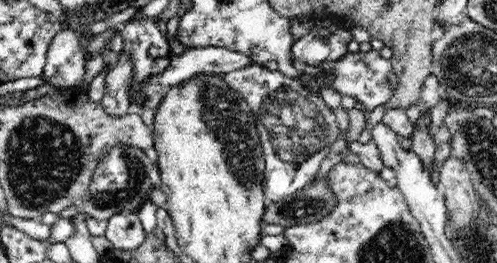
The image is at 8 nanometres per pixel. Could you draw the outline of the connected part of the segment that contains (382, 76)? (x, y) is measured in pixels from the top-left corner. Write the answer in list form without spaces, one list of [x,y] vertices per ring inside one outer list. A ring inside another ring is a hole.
[[[371,49],[367,52],[348,52],[341,60],[335,60],[335,64],[333,64],[330,73],[326,77],[321,75],[312,76],[305,73],[301,74],[297,80],[307,88],[315,87],[315,89],[320,90],[324,86],[329,86],[336,89],[341,95],[352,96],[363,103],[366,113],[369,113],[377,106],[385,104],[393,96],[394,90],[389,83],[391,73],[393,73],[392,62],[381,57],[379,51]]]

